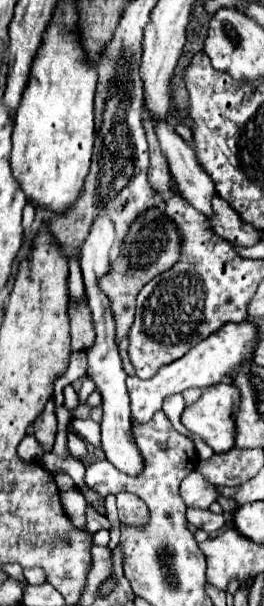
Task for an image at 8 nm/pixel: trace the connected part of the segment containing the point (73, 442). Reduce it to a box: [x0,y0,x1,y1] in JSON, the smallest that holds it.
[68,431,88,461]

